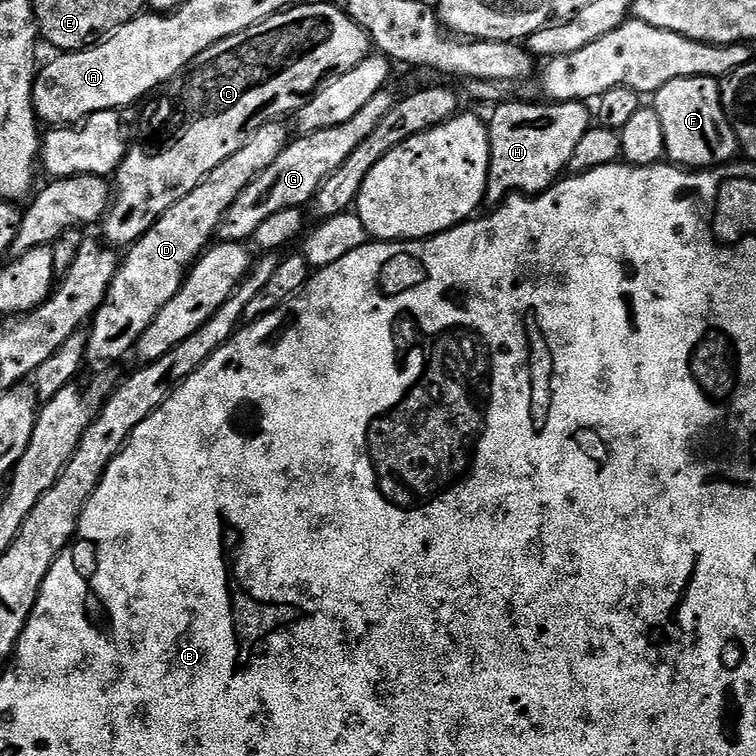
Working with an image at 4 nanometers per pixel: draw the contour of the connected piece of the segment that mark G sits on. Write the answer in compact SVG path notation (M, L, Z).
M385 90L374 94L354 118L347 122L342 122L342 126L330 126L330 130L318 130L300 134L289 139L286 150L278 154L278 159L258 174L238 198L234 198L234 206L226 210L224 220L220 224L218 233L219 239L226 244L242 244L251 241L255 237L258 226L266 222L266 218L271 218L273 214L278 214L278 210L290 210L291 208L304 208L315 201L318 190L324 182L336 170L338 170L370 134L384 121L390 114L390 110L397 103L397 97L391 96L391 91Z

